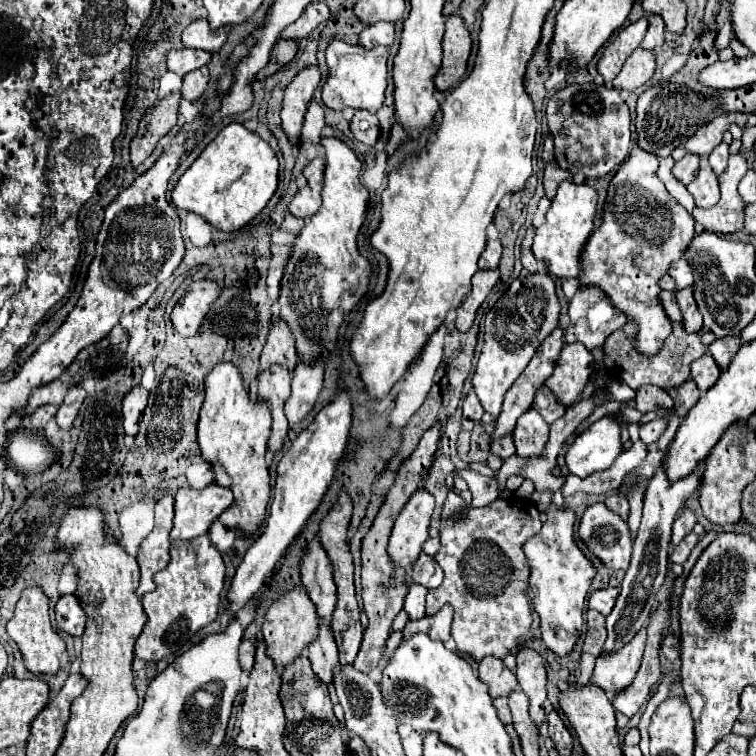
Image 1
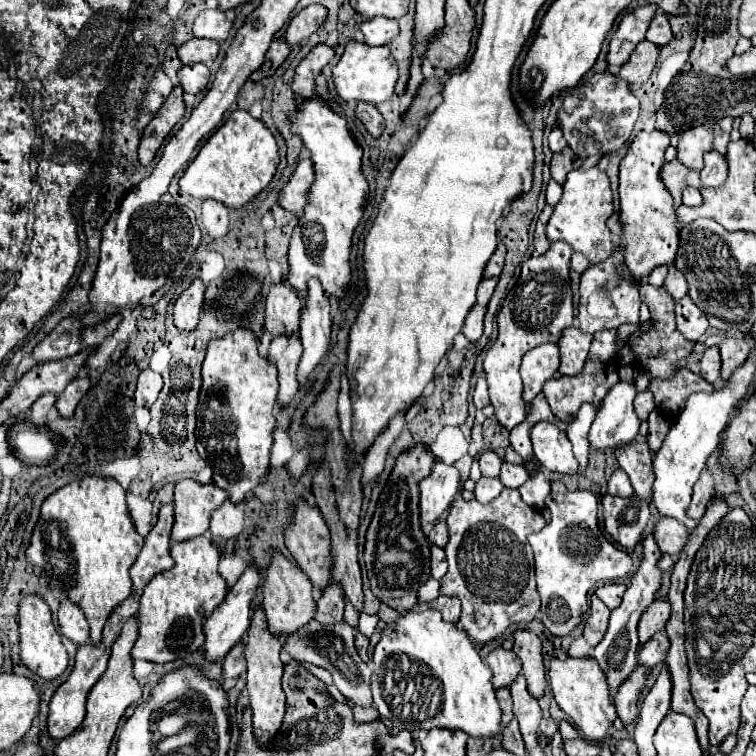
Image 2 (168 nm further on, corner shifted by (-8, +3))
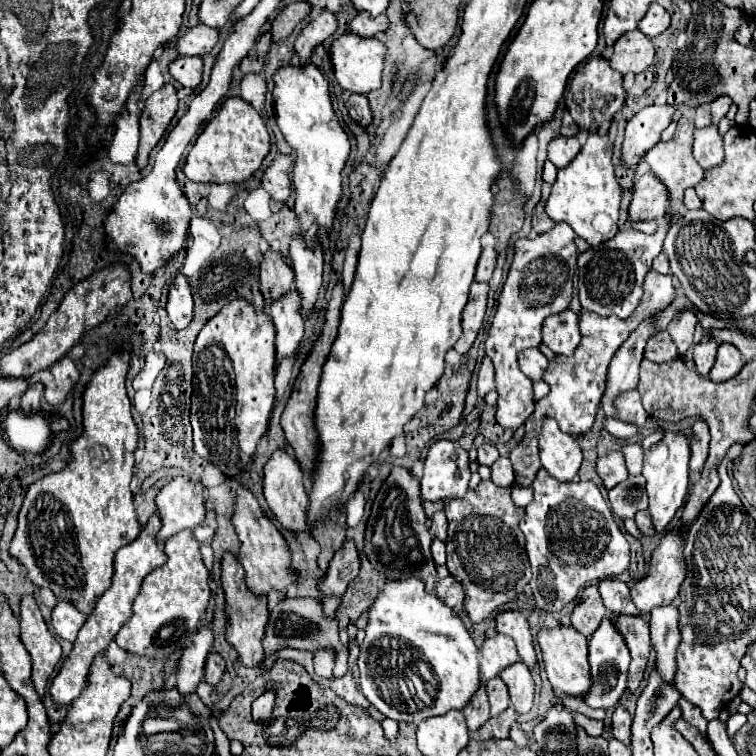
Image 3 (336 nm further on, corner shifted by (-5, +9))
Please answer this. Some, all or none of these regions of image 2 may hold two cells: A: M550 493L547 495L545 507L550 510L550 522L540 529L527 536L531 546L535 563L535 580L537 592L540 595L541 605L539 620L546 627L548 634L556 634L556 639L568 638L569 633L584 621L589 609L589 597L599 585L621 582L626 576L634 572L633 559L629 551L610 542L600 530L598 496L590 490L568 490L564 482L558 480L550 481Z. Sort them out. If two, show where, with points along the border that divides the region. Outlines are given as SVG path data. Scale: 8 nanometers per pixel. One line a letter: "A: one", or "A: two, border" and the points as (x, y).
A: one

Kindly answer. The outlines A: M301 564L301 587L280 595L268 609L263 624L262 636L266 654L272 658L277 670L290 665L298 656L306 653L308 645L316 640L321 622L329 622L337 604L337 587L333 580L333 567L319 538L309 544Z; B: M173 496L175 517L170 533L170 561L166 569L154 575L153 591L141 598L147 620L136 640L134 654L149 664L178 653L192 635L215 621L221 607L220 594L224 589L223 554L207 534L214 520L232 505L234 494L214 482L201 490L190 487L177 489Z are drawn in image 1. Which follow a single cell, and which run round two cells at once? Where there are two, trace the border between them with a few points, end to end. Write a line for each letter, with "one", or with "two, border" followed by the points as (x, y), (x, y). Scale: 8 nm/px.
A: two, border (301, 586), (313, 602), (317, 616), (321, 621)
B: two, border (206, 534), (200, 534), (194, 538), (174, 539), (171, 541)

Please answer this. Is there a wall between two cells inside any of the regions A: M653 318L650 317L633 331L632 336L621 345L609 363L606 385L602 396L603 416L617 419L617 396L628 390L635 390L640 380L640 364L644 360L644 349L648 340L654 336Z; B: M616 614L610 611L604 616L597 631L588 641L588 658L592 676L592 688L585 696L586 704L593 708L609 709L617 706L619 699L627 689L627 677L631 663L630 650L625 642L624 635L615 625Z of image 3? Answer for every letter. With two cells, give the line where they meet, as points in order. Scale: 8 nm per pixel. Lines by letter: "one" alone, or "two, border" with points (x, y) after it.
A: one
B: one

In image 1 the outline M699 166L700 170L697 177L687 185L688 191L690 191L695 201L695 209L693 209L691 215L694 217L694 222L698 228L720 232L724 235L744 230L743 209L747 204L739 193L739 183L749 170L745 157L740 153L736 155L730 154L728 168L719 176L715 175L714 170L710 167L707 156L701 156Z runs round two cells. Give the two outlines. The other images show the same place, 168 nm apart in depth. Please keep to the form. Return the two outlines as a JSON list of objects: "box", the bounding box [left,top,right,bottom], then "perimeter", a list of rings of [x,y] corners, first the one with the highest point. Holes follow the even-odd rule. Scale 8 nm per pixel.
[{"box":[691,154,748,235],"perimeter":[[[730,154],[728,168],[724,173],[719,174],[721,197],[717,205],[709,209],[695,208],[691,212],[698,228],[724,235],[744,230],[743,209],[747,204],[739,193],[739,183],[748,170],[747,162],[742,154]]]},{"box":[687,156,721,209],"perimeter":[[[701,156],[700,170],[697,177],[687,185],[695,201],[695,208],[709,209],[717,205],[721,197],[719,176],[710,167],[707,156]]]}]

